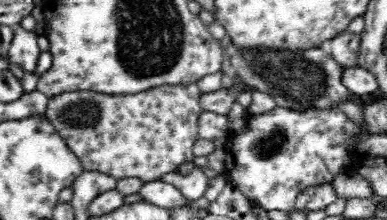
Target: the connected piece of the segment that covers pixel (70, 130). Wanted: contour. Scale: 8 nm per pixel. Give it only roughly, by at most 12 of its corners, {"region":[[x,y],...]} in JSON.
{"region":[[197,85],[73,90],[47,119],[80,167],[160,180],[192,162]]}

